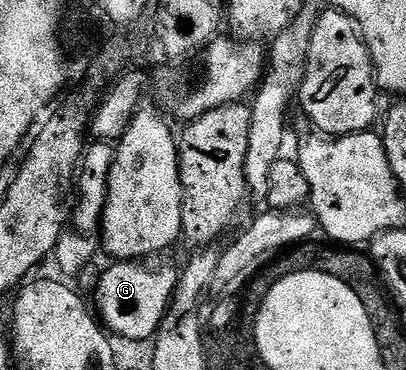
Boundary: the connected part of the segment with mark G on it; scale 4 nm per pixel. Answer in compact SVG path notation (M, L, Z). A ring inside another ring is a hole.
M113 262L97 280L96 315L113 336L123 339L152 340L165 317L173 292L177 289L178 269L165 264L162 268L148 268L145 262Z

